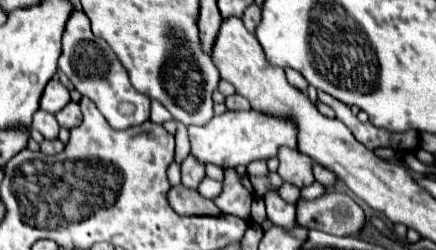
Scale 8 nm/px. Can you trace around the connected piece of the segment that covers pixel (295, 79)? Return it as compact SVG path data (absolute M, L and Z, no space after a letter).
M285 70L285 74L287 74L287 80L289 80L289 84L291 86L295 86L295 88L299 88L299 90L307 90L307 80L303 78L303 74L299 74L297 70Z

